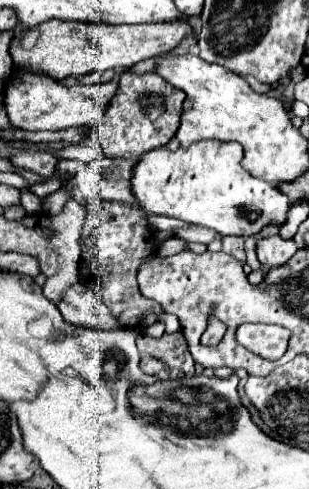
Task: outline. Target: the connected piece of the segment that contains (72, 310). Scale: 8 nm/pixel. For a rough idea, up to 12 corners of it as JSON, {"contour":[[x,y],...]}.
{"contour":[[70,286],[58,310],[74,326],[122,328],[98,293]]}

